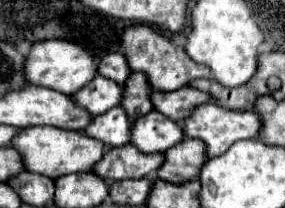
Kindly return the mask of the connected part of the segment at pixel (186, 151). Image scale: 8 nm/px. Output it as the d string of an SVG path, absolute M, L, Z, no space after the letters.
M186 137L164 153L164 163L160 165L156 175L162 181L174 183L174 185L186 183L188 179L196 177L196 169L200 169L204 161L206 161L204 145L200 145L200 141L192 141Z

